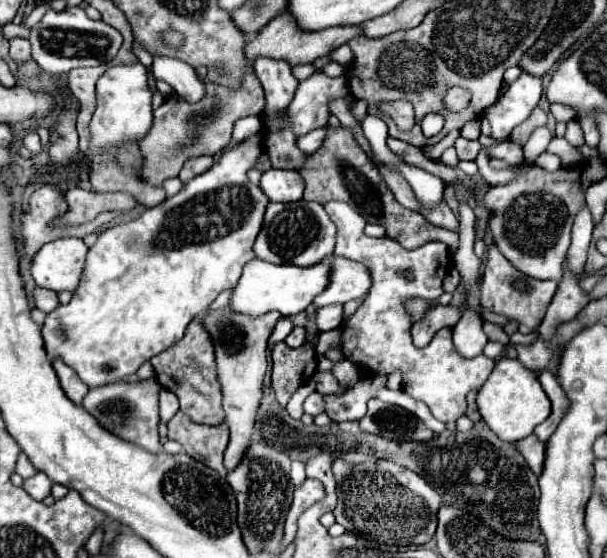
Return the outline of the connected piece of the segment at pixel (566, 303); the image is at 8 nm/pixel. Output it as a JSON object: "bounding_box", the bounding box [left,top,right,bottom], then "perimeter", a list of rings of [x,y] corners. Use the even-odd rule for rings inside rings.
{"bounding_box":[539,265,591,343],"perimeter":[[[563,265],[563,279],[539,327],[539,335],[545,339],[545,343],[551,343],[557,335],[557,327],[565,321],[575,319],[575,315],[591,301],[589,293],[583,291],[579,285],[581,279],[583,275],[571,275],[567,271],[567,265]]]}

